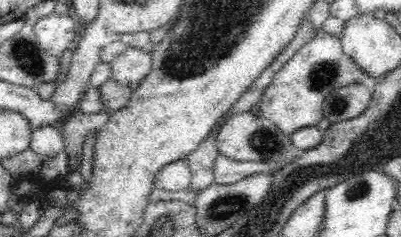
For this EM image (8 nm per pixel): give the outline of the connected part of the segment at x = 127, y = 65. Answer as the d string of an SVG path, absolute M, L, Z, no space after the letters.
M134 47L127 48L122 55L116 56L114 61L111 61L111 79L124 86L142 82L152 69L152 54L152 51L143 52Z

